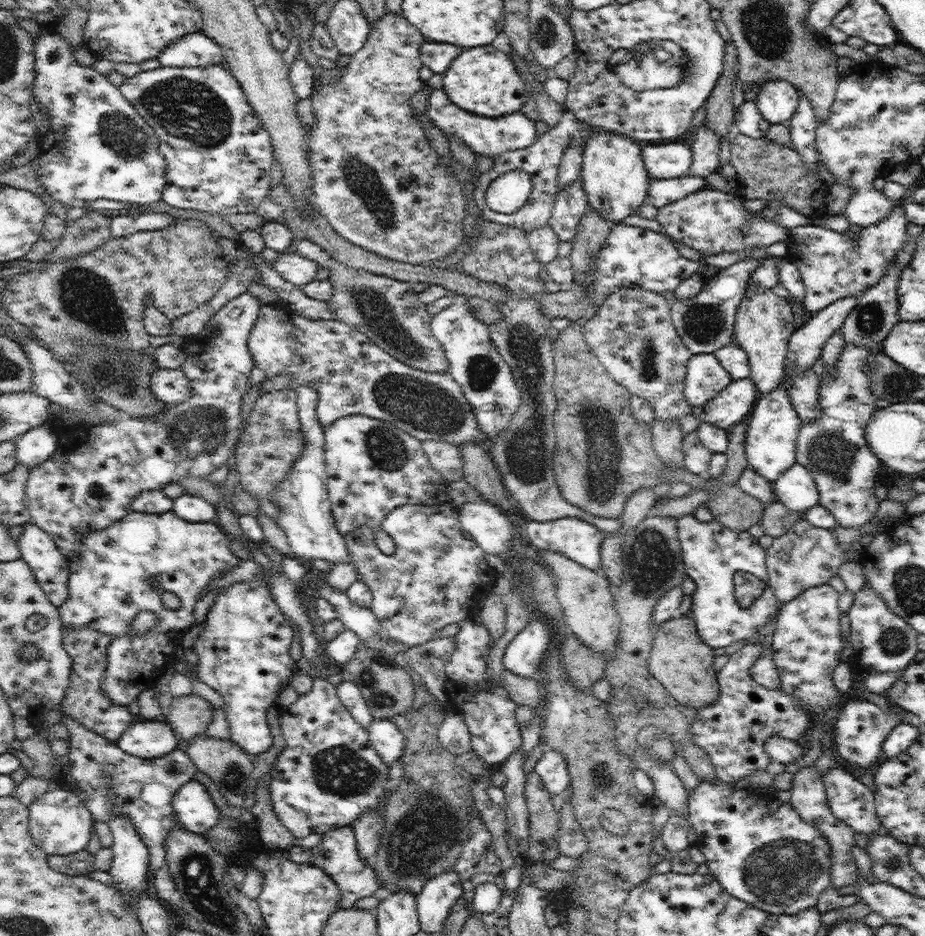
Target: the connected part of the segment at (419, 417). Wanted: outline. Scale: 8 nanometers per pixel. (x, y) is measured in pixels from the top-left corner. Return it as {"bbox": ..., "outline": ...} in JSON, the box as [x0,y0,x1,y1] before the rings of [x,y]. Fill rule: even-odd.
{"bbox":[248,305,482,446],"outline":[[[263,305],[260,315],[251,330],[248,350],[254,358],[254,367],[266,373],[266,380],[272,381],[277,375],[293,378],[290,389],[296,391],[311,384],[318,392],[318,420],[323,430],[334,424],[338,418],[364,415],[381,421],[391,422],[396,428],[425,441],[446,441],[460,446],[466,441],[482,441],[472,405],[468,402],[460,386],[448,373],[426,373],[415,370],[390,356],[376,343],[348,323],[334,320],[310,320],[298,314],[284,314],[282,308]]]}

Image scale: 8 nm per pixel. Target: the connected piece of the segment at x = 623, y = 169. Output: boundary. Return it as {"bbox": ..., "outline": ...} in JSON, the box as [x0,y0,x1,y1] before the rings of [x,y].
{"bbox":[581,128,650,222],"outline":[[[598,128],[594,135],[590,135],[590,137],[588,137],[588,141],[586,141],[586,145],[584,145],[584,150],[582,153],[583,159],[581,170],[582,185],[587,194],[589,206],[594,208],[594,210],[596,210],[596,212],[598,212],[598,214],[600,214],[600,216],[606,219],[607,221],[619,222],[619,220],[622,220],[627,216],[638,214],[638,207],[640,207],[640,205],[642,205],[642,203],[644,203],[645,200],[648,200],[647,196],[649,195],[650,177],[648,171],[646,170],[644,159],[642,158],[641,147],[642,144],[638,141],[633,141],[631,138],[625,137],[624,135],[619,135],[618,133],[606,131],[602,128]]]}

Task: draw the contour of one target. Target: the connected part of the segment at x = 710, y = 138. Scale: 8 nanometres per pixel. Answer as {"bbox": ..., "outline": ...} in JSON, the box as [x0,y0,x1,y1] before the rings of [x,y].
{"bbox":[689,123,720,176],"outline":[[[705,123],[698,127],[696,138],[692,142],[692,165],[689,174],[692,176],[710,176],[712,172],[719,171],[720,162],[720,138],[714,130],[710,130]]]}

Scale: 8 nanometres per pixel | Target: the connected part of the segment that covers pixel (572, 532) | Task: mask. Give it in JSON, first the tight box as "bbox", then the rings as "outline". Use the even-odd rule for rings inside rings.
{"bbox":[523,517,606,574],"outline":[[[563,517],[549,522],[525,520],[523,525],[524,536],[533,551],[537,553],[542,550],[558,552],[564,554],[564,556],[567,556],[570,560],[574,560],[574,562],[586,566],[587,569],[603,574],[601,570],[600,546],[602,542],[604,542],[606,534],[596,525],[577,517]]]}

